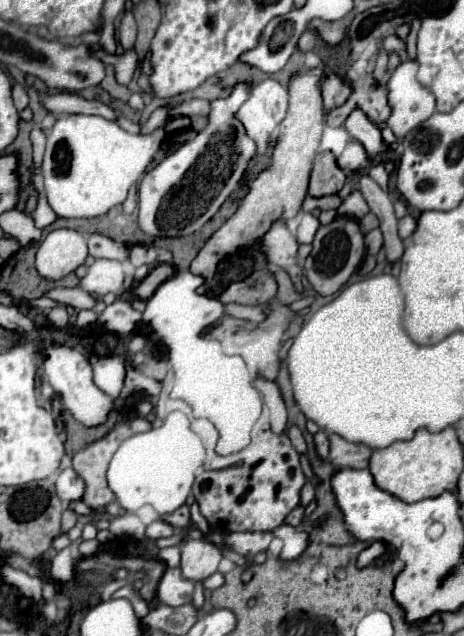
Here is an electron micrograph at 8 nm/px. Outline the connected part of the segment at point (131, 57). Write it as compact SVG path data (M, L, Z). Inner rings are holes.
M94 45L94 53L104 63L112 63L116 67L116 79L118 79L118 83L122 83L122 85L130 83L130 79L134 75L134 69L138 65L138 57L136 57L134 49L132 51L126 51L124 55L108 55L106 51L102 51L100 45Z

